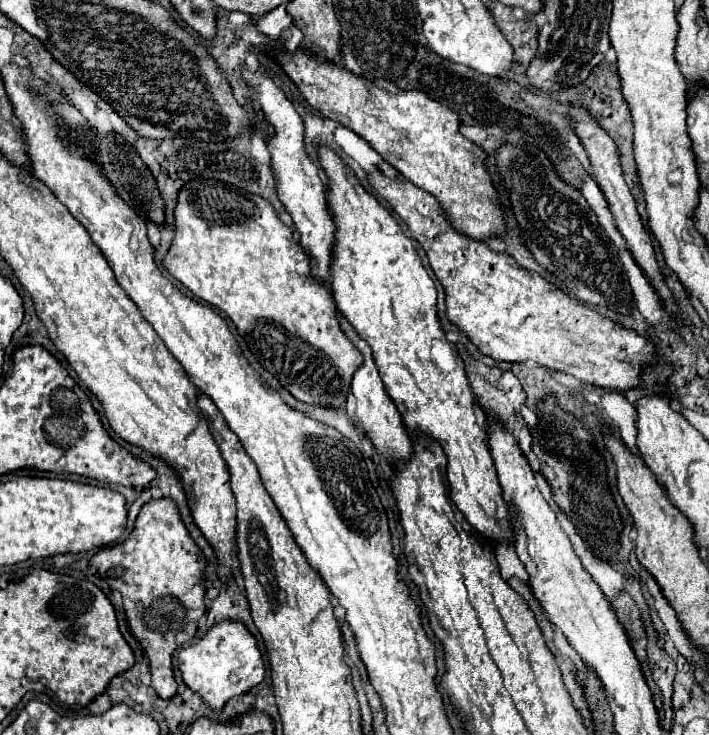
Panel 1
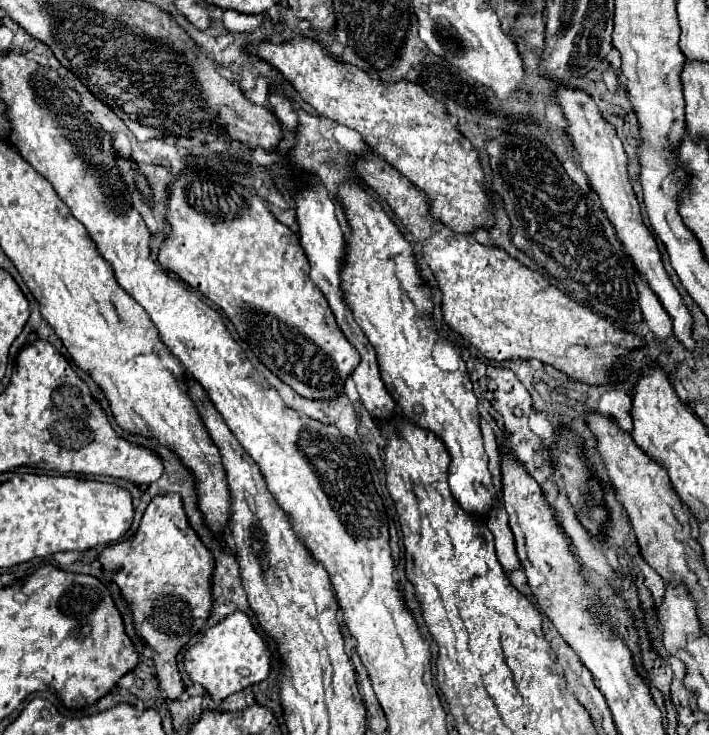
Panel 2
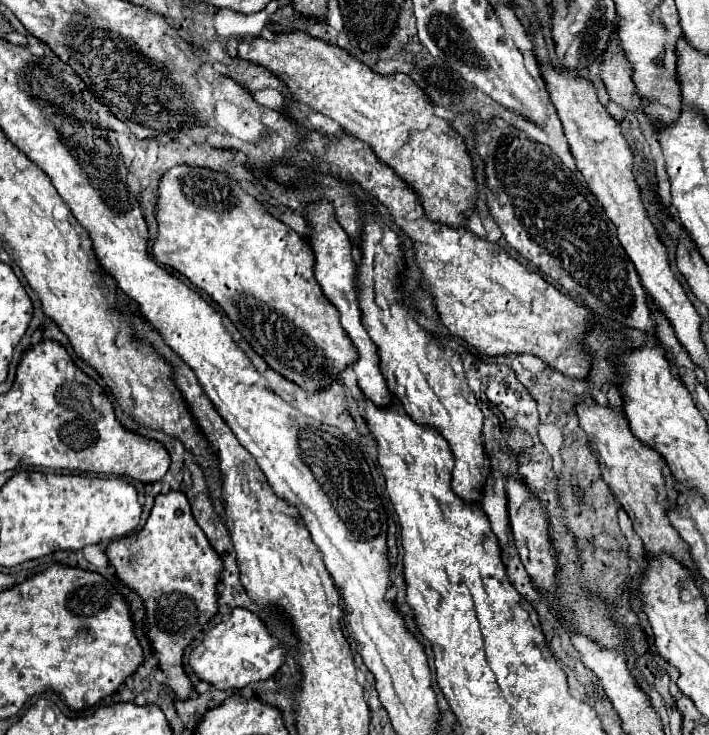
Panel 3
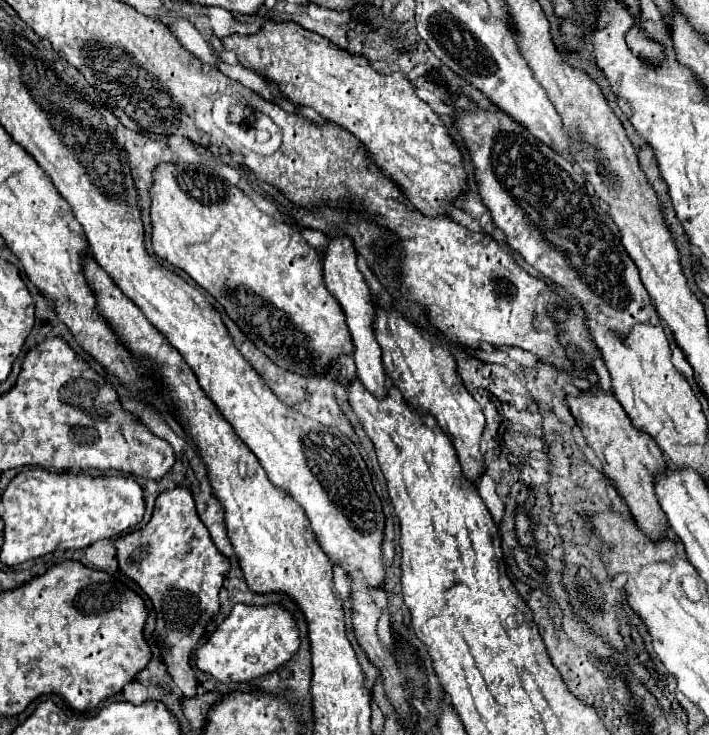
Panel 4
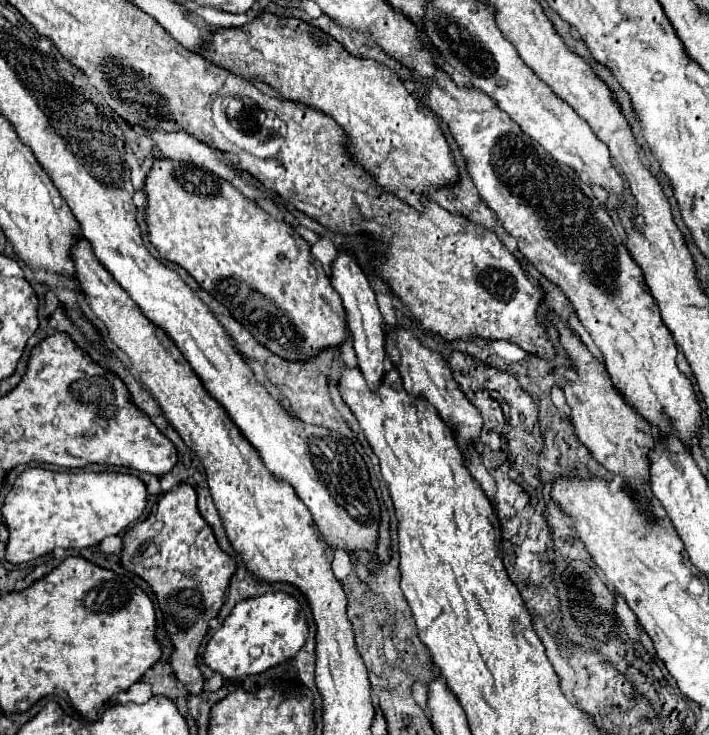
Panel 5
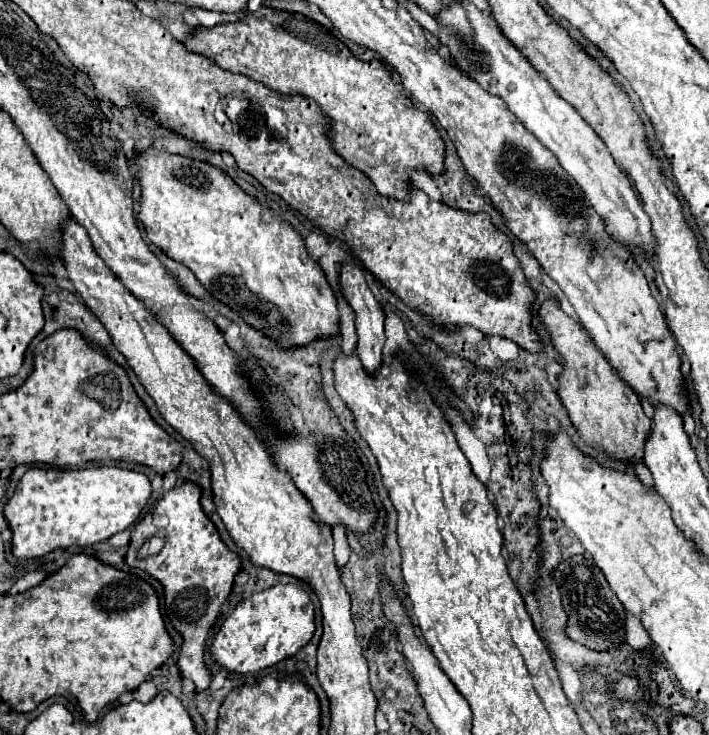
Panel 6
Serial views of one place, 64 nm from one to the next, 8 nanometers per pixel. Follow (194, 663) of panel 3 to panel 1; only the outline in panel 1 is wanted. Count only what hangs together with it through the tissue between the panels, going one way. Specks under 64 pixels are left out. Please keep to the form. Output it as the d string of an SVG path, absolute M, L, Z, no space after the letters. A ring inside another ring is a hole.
M222 620L204 638L178 652L178 668L188 688L198 692L206 704L220 710L232 696L240 696L264 680L266 668L258 640L240 620Z

